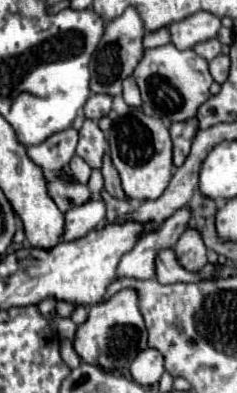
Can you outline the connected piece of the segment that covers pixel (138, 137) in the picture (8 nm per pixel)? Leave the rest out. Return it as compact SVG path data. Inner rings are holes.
M131 109L125 117L119 117L111 123L107 133L109 155L115 169L121 175L123 191L129 199L157 199L163 195L169 179L173 177L171 163L171 137L167 125L159 117L149 117L139 109Z

